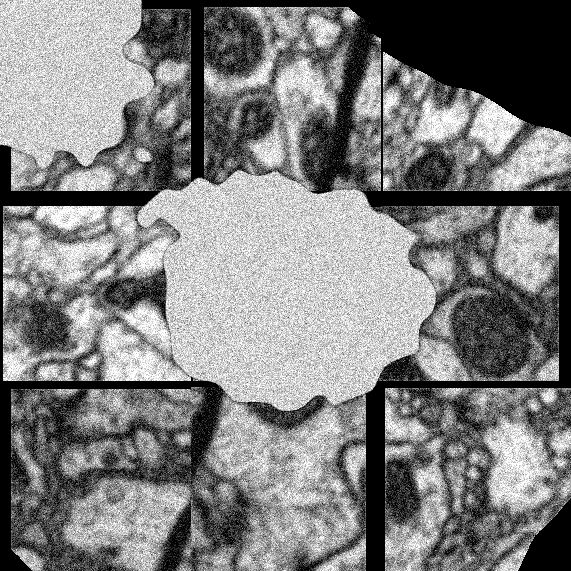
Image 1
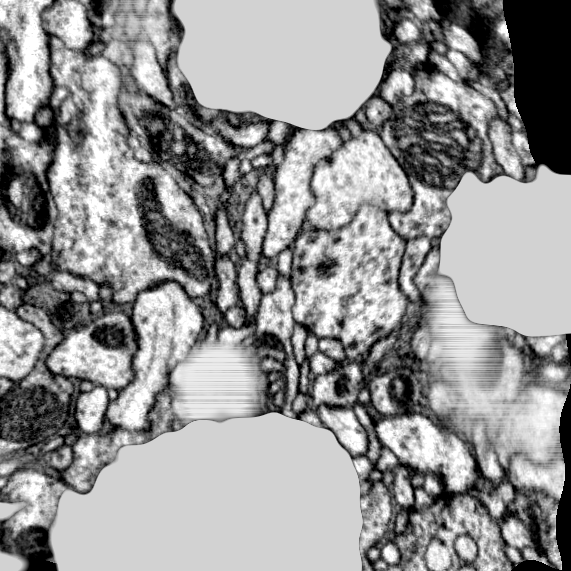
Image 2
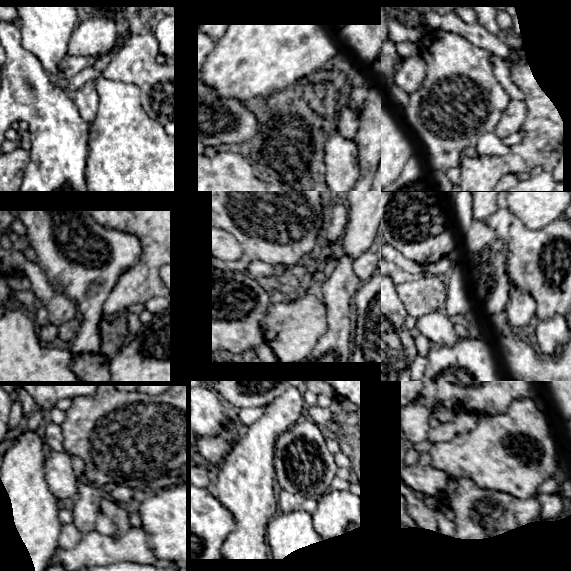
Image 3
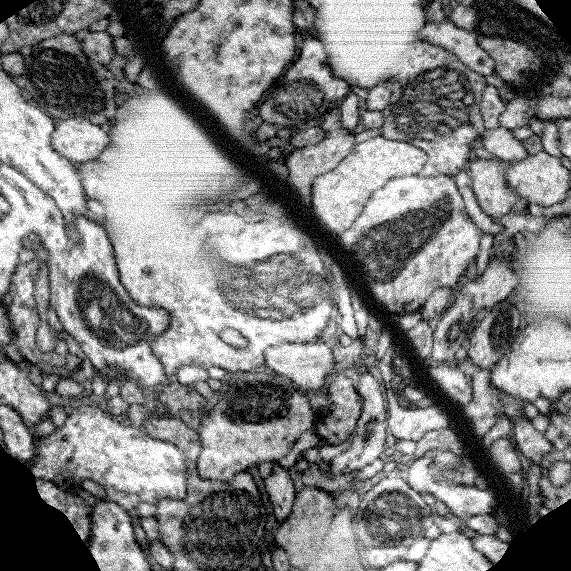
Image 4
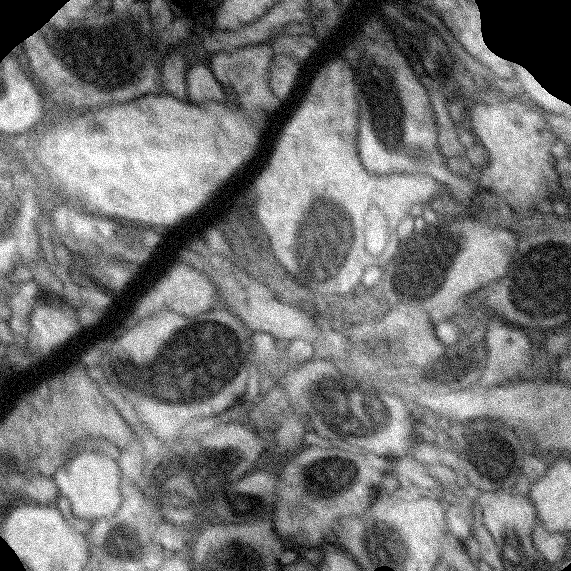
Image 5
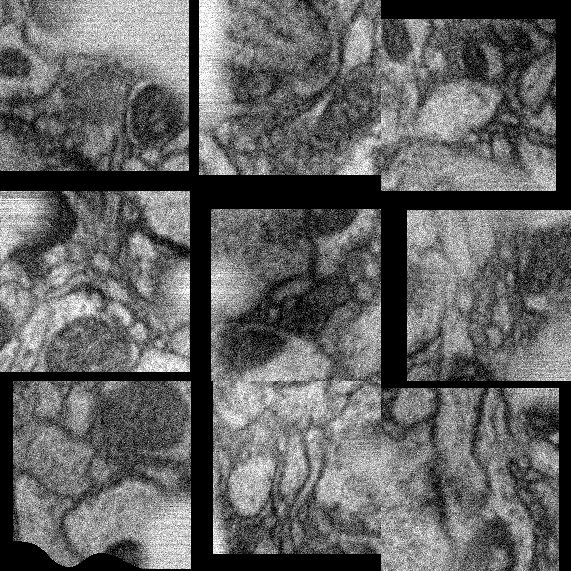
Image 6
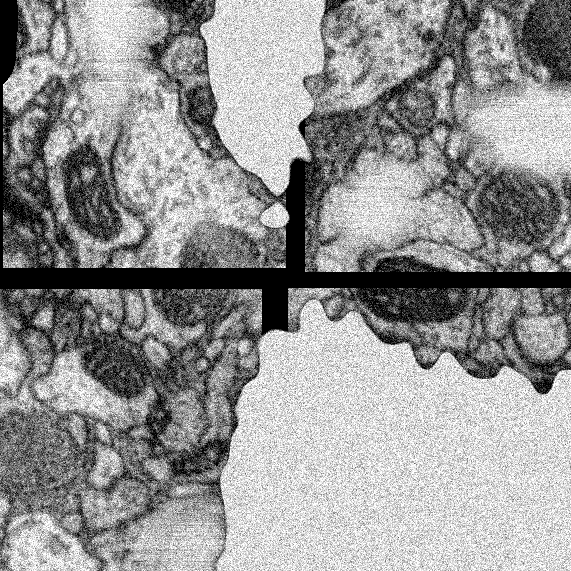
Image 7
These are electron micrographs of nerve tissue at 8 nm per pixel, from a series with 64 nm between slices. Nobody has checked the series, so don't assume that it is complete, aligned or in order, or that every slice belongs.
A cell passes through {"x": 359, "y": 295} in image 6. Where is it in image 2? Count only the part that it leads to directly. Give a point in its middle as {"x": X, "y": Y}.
{"x": 10, "y": 297}

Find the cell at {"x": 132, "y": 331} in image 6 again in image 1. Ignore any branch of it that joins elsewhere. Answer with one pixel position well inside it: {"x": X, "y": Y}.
{"x": 87, "y": 375}

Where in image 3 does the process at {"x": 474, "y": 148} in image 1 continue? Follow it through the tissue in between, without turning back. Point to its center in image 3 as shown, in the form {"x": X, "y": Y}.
{"x": 288, "y": 502}

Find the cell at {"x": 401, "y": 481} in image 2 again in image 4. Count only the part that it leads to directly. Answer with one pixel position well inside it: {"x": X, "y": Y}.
{"x": 536, "y": 446}

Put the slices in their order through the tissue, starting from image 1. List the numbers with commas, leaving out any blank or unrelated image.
1, 5, 3, 7, 4, 6, 2

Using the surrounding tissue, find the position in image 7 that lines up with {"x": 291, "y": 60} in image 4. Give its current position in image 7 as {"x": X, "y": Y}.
{"x": 429, "y": 68}

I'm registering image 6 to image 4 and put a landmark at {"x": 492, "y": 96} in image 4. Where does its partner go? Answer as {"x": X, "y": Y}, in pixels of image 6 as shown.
{"x": 242, "y": 385}

